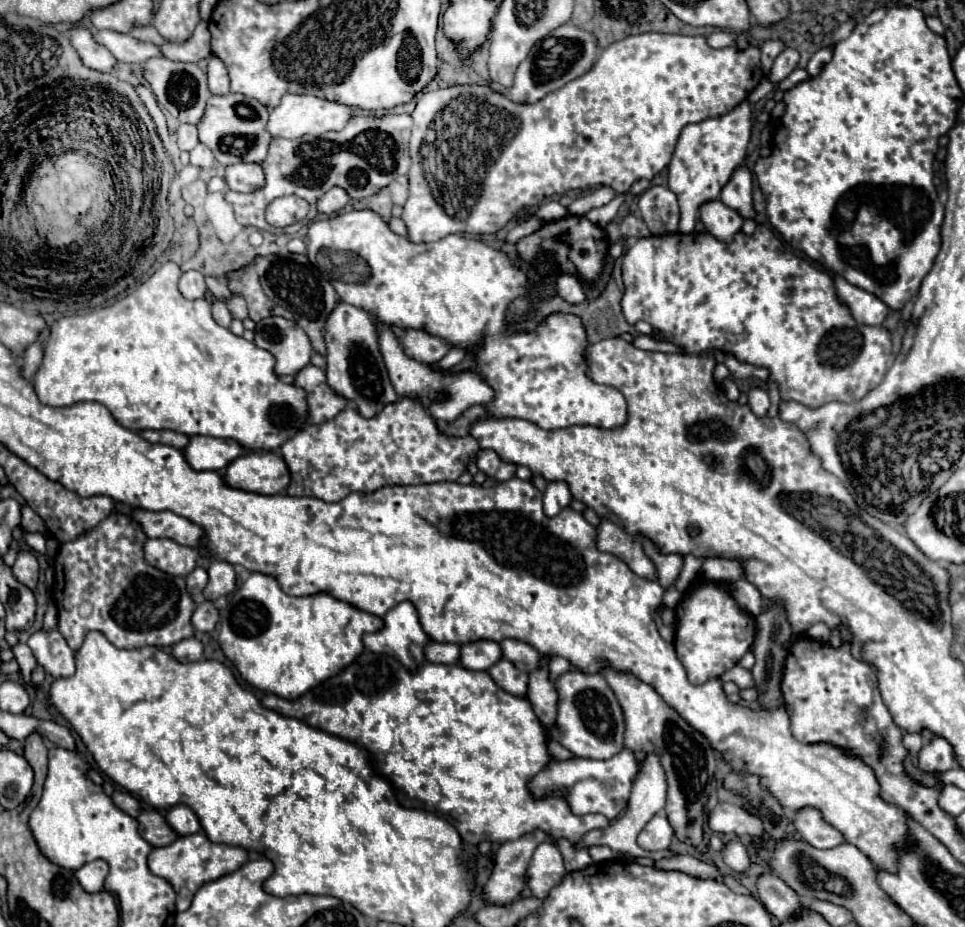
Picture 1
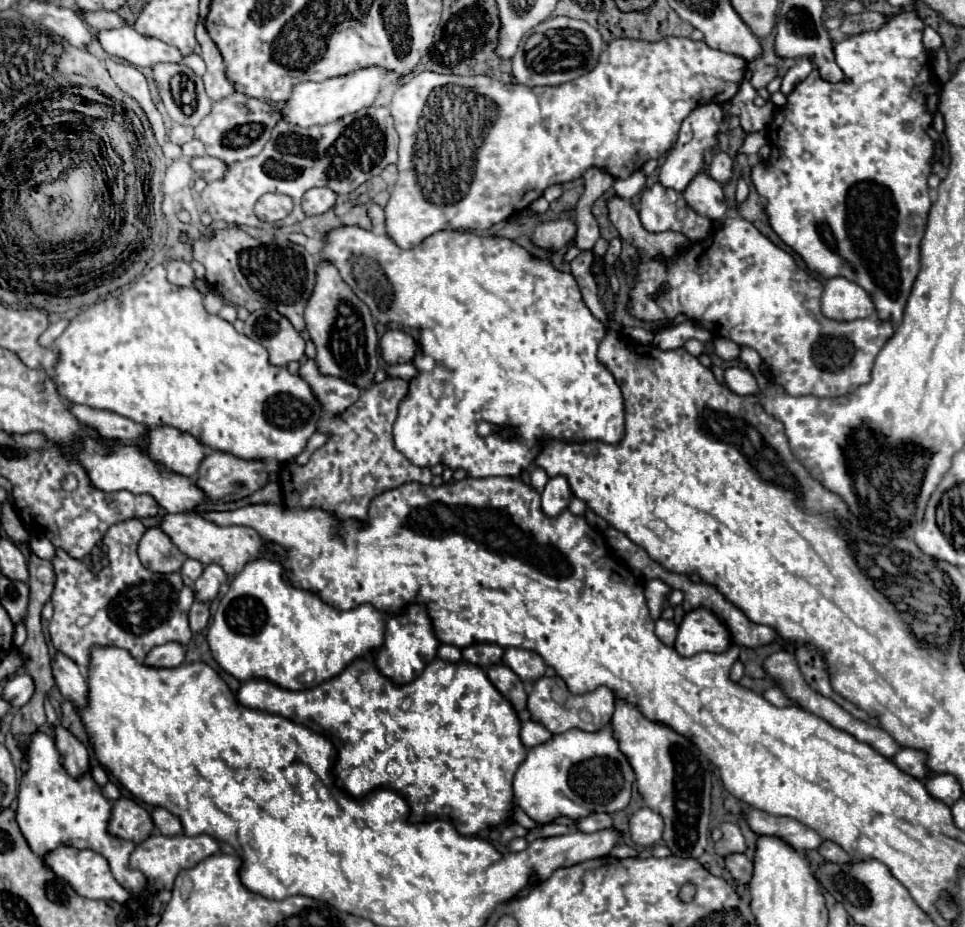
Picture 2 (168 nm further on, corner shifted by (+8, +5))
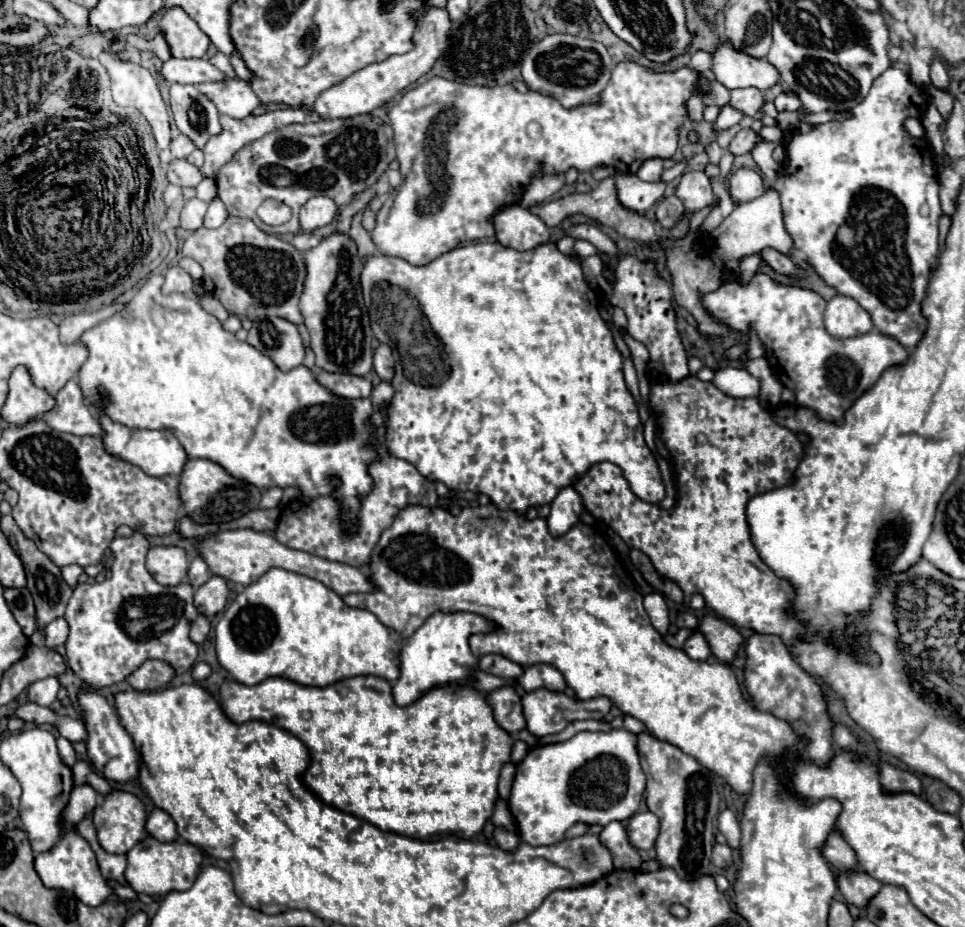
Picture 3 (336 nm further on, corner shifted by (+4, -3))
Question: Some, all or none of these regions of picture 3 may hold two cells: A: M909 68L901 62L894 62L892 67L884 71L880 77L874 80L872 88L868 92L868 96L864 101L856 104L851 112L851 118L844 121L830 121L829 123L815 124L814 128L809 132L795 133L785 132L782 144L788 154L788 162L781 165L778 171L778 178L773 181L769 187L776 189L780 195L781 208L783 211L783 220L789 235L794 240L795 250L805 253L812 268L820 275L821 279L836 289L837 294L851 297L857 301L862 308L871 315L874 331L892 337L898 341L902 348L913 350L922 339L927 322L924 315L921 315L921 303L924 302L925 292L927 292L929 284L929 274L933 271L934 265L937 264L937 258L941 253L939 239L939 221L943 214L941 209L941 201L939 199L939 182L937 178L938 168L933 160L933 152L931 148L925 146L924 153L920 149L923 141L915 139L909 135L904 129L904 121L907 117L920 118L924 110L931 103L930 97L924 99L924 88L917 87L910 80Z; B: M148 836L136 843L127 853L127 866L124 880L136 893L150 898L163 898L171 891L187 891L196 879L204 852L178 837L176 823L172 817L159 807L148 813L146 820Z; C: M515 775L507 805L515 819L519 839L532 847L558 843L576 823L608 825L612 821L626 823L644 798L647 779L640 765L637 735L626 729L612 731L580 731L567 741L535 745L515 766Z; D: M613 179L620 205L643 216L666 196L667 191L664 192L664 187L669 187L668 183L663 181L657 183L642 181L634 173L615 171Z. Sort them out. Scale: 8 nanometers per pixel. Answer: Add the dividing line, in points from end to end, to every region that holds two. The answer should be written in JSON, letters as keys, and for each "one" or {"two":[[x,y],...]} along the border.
{"A":"one","B":{"two":[[148,834],[160,841],[171,841],[178,838]]},"C":"one","D":"one"}

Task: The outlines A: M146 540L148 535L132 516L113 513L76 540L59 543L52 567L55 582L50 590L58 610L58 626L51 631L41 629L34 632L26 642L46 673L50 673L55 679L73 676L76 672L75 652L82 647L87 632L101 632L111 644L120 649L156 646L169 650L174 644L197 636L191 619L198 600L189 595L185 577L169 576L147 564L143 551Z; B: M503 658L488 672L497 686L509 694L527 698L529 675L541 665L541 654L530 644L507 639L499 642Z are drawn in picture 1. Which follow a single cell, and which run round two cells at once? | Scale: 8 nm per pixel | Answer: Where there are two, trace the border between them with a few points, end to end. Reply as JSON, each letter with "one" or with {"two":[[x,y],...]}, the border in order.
{"A":{"two":[[57,628],[57,631],[74,652]]},"B":{"two":[[503,658],[511,661],[528,675]]}}

